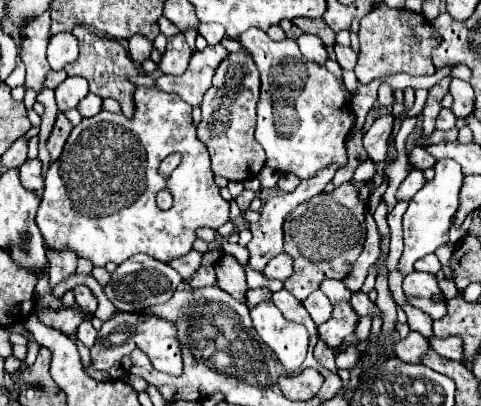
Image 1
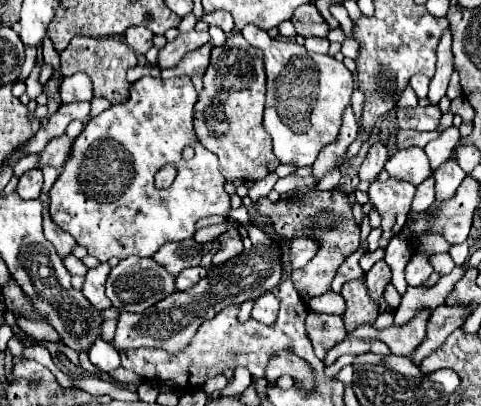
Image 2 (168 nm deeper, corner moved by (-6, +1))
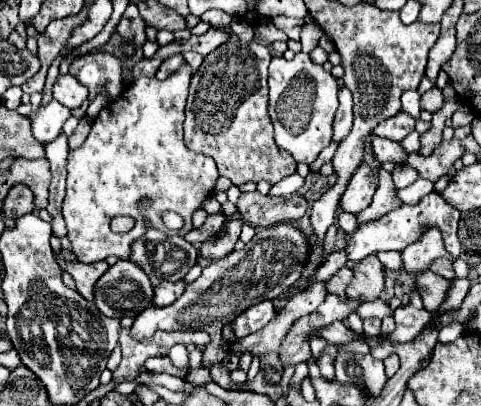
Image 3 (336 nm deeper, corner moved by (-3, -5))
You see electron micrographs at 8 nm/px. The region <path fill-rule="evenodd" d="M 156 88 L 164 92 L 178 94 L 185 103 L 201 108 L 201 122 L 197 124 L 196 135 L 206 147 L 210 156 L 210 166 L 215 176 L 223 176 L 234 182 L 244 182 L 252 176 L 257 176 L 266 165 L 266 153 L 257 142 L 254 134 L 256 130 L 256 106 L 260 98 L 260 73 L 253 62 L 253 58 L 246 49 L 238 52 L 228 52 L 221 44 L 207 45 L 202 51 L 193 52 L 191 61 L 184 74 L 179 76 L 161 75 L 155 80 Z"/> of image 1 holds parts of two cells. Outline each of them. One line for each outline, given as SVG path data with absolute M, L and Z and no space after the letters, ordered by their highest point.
M221 44L207 45L202 51L193 52L184 74L161 75L155 80L156 88L178 94L185 103L199 107L205 92L212 85L217 65L228 57L228 53Z
M244 48L229 52L228 57L217 65L212 85L200 102L201 122L196 128L198 140L208 150L213 175L223 176L229 181L244 182L257 176L266 165L265 150L262 150L254 136L259 98L260 73L250 52Z

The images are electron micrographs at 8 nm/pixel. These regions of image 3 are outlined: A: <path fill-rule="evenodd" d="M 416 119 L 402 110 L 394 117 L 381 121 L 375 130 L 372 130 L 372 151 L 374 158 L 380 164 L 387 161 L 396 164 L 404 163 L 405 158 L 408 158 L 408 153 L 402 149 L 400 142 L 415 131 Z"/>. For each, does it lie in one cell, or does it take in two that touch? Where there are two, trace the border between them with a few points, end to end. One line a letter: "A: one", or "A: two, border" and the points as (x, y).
A: two, border (371, 136), (381, 136), (399, 142)

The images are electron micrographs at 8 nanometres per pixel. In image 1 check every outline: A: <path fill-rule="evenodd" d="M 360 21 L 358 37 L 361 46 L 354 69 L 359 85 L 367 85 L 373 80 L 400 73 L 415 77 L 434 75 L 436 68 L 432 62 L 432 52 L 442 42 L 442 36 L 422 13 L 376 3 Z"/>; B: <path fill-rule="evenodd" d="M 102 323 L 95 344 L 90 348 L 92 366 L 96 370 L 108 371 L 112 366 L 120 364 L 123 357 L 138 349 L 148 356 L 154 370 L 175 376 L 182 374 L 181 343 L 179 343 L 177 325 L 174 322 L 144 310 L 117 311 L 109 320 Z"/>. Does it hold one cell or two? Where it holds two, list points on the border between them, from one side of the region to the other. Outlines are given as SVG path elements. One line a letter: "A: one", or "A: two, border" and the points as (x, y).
A: one
B: one

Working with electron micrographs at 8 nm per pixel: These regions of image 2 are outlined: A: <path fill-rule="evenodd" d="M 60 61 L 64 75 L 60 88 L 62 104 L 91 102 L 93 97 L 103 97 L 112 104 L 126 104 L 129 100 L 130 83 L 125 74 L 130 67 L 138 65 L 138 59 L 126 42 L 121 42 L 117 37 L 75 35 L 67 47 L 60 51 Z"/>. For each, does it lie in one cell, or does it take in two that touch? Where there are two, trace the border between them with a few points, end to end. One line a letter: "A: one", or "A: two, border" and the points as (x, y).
A: two, border (64, 76), (78, 71), (84, 72), (90, 78), (94, 96)

